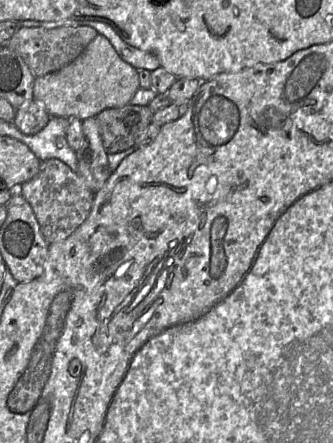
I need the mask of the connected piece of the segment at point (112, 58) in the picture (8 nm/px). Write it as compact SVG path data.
M98 34L71 63L34 79L33 99L43 104L51 117L85 120L109 108L130 104L140 88L137 70L122 60L107 38Z

